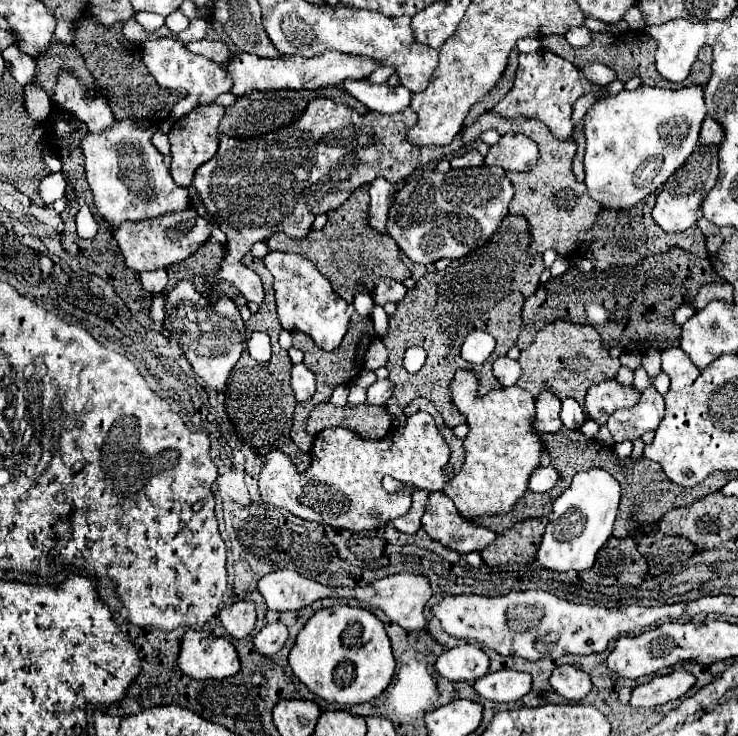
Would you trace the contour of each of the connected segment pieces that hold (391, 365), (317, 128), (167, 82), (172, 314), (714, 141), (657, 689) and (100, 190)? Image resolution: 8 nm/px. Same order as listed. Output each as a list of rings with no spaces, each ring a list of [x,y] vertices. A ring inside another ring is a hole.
[[[508,215],[484,247],[452,261],[444,271],[426,273],[418,281],[416,289],[408,291],[406,297],[396,305],[396,315],[390,319],[390,333],[382,339],[388,349],[386,369],[390,371],[390,381],[394,383],[394,393],[386,405],[388,413],[392,415],[392,429],[404,427],[402,407],[416,397],[426,397],[428,401],[436,403],[436,409],[448,427],[464,423],[466,419],[454,409],[448,395],[448,383],[456,369],[476,371],[482,393],[502,389],[502,383],[496,381],[492,373],[492,363],[516,345],[522,323],[522,303],[538,289],[538,279],[544,271],[542,257],[534,259],[528,255],[528,243],[530,235],[526,219]],[[470,331],[486,331],[496,339],[496,349],[482,365],[472,365],[460,357],[460,347]],[[414,345],[424,347],[428,357],[418,373],[408,373],[402,357],[406,349]]]
[[[314,99],[308,103],[304,115],[300,115],[296,123],[280,131],[248,139],[220,135],[218,153],[208,163],[204,163],[204,167],[198,167],[194,175],[194,189],[206,205],[212,221],[218,223],[218,227],[226,233],[226,257],[220,263],[218,273],[214,275],[214,283],[208,283],[208,295],[214,285],[228,281],[248,301],[260,303],[264,299],[262,281],[252,269],[242,263],[244,255],[256,241],[266,241],[272,233],[286,233],[294,239],[304,239],[312,229],[312,221],[318,213],[334,211],[360,185],[374,181],[374,177],[384,177],[390,183],[406,181],[420,165],[448,157],[464,147],[462,133],[458,133],[456,139],[448,145],[412,147],[412,143],[408,143],[408,129],[412,129],[412,125],[416,125],[416,113],[412,109],[406,109],[400,115],[380,115],[374,111],[360,115],[354,109],[336,105],[330,99]]]
[[[148,39],[142,45],[142,59],[144,59],[148,71],[154,75],[154,79],[160,87],[186,89],[186,97],[182,97],[172,109],[171,118],[174,121],[177,121],[182,115],[186,115],[188,111],[192,111],[198,105],[212,105],[218,95],[230,91],[230,87],[232,87],[232,79],[222,69],[222,65],[212,63],[210,59],[206,59],[202,55],[190,53],[180,41]]]
[[[180,281],[170,293],[166,293],[164,331],[170,339],[178,341],[194,367],[194,373],[200,375],[212,391],[222,391],[226,387],[228,375],[246,347],[244,321],[234,301],[226,297],[210,301],[194,289],[192,281]]]
[[[704,119],[704,127],[700,129],[700,143],[704,145],[720,145],[722,141],[722,131],[720,131],[720,125],[714,121],[714,119]]]
[[[674,671],[662,677],[654,677],[648,683],[636,685],[630,695],[630,705],[632,707],[658,707],[664,705],[672,699],[682,697],[692,685],[694,685],[694,675],[688,671]]]
[[[128,119],[116,121],[112,129],[100,135],[88,133],[82,139],[86,179],[94,195],[94,207],[110,229],[116,229],[126,221],[138,223],[164,213],[184,211],[188,207],[188,191],[174,183],[162,155],[156,151],[150,139],[152,127],[148,123],[134,123]]]

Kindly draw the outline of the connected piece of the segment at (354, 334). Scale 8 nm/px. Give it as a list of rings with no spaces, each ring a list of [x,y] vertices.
[[[358,313],[352,315],[348,333],[344,335],[342,345],[340,345],[336,351],[330,351],[330,353],[322,351],[322,349],[316,347],[314,341],[312,341],[308,335],[304,335],[304,333],[294,333],[294,335],[292,335],[292,337],[294,337],[294,347],[296,347],[296,349],[302,349],[302,353],[304,353],[304,365],[316,375],[316,397],[328,399],[328,397],[332,395],[332,391],[336,389],[336,385],[348,383],[348,381],[352,381],[352,379],[358,375],[358,371],[360,371],[362,365],[356,363],[356,357],[358,357],[358,351],[360,351],[362,335],[372,335],[372,339],[374,339],[374,329],[372,329],[372,319],[370,319],[370,317],[360,317]]]

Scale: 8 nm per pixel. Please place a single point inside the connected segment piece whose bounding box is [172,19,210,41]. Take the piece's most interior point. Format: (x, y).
(197, 29)

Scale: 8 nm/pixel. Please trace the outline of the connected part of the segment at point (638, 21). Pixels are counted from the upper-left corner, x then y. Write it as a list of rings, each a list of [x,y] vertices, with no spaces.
[[[635,5],[632,6],[626,13],[624,14],[624,21],[628,23],[628,27],[630,29],[644,29],[646,25],[644,25],[644,19],[642,19],[642,15]]]

